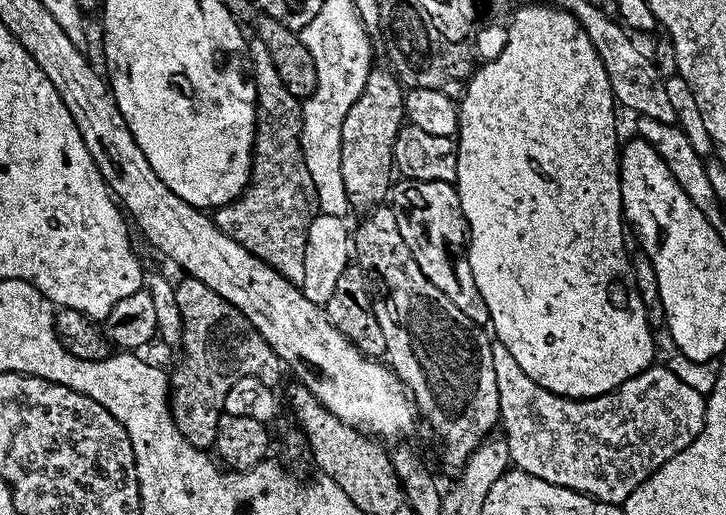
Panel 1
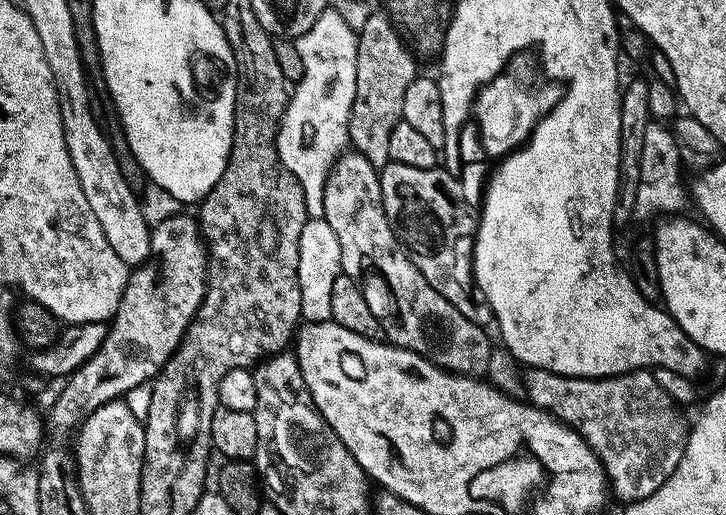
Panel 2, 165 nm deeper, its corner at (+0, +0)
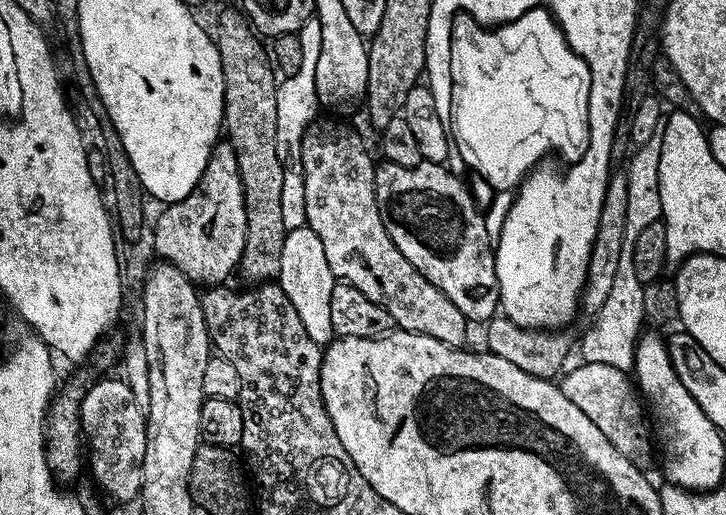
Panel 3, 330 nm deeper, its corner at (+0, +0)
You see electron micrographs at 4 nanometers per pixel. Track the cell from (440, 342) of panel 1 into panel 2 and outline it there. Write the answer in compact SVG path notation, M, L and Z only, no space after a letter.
M345 150L334 162L330 174L326 178L326 194L322 200L324 214L322 219L330 222L330 230L338 237L338 250L342 257L342 268L349 276L364 278L369 272L372 276L381 276L388 292L365 291L366 302L370 302L370 310L374 318L384 331L384 340L397 348L408 348L414 354L426 358L431 364L437 364L446 372L456 372L459 376L483 377L487 370L487 363L494 349L494 344L488 341L488 336L481 325L470 322L466 314L458 314L458 310L418 270L418 266L412 261L407 248L400 243L394 234L390 222L386 218L386 210L382 202L382 190L380 189L380 173L378 169L362 154L355 150Z

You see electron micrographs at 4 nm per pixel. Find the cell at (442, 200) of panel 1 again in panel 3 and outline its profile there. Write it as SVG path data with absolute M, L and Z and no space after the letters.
M381 163L376 169L376 197L378 214L382 214L382 226L404 257L419 270L469 321L488 322L500 308L500 287L496 273L496 253L490 229L476 208L472 195L459 176L455 176L444 164L423 163L413 168L397 164Z

